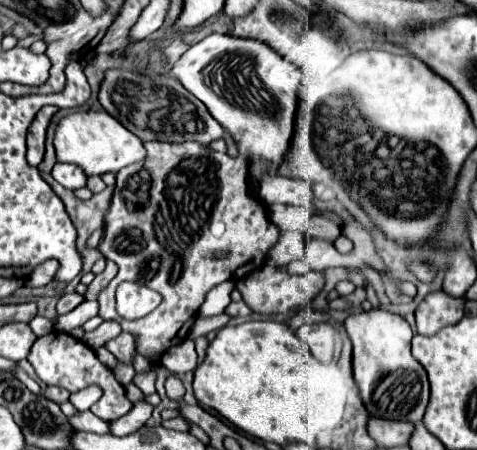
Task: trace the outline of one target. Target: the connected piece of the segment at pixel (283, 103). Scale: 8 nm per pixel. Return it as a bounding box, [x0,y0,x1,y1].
[171,32,301,164]

